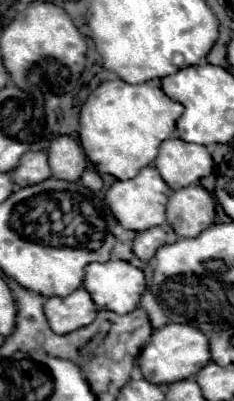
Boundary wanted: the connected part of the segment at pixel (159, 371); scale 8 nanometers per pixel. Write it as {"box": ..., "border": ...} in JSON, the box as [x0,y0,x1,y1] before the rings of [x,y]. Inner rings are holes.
{"box":[138,323,210,385],"border":[[[168,323],[160,329],[154,329],[150,341],[146,343],[146,347],[142,349],[138,357],[138,365],[140,365],[144,379],[156,385],[162,385],[162,383],[170,385],[180,379],[190,379],[208,361],[210,361],[210,349],[208,349],[206,335],[196,327],[178,325],[178,323]]]}

